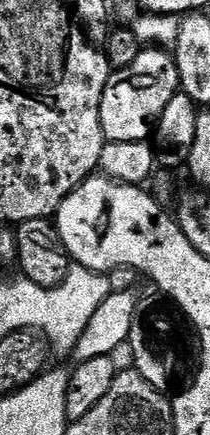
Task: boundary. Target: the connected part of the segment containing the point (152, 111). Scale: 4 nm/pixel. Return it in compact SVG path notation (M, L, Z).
M153 45L147 46L128 65L128 69L120 69L111 74L108 85L104 89L104 97L100 101L100 125L107 141L147 141L153 136L160 113L164 113L164 108L168 106L168 101L179 94L180 84L178 81L178 66L173 54L169 50L159 49Z

